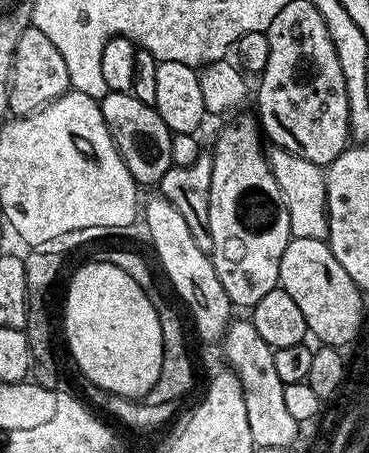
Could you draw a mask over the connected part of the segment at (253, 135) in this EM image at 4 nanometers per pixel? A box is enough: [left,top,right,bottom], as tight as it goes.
[209,114,291,309]

